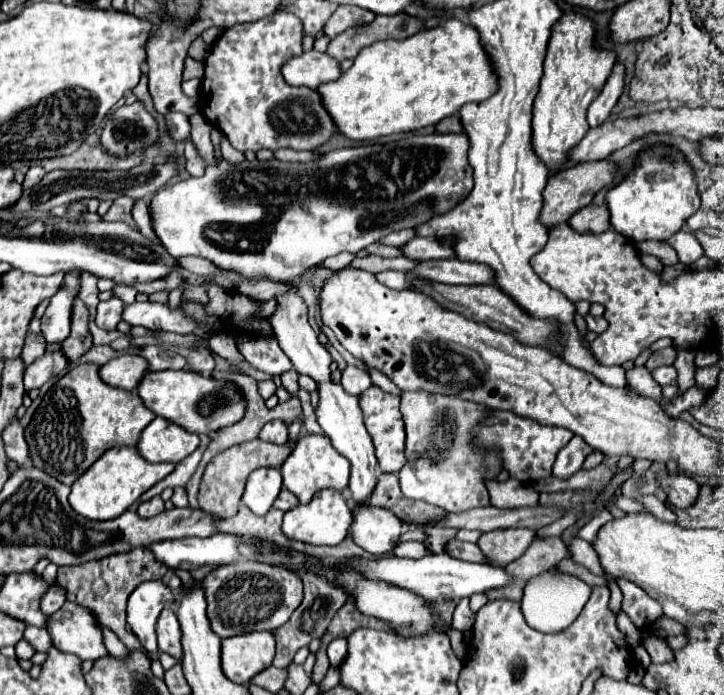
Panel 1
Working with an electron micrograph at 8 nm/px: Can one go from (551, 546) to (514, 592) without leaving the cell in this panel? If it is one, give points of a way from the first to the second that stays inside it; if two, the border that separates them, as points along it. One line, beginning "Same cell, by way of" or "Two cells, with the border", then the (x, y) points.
Same cell, by way of (532, 565)

